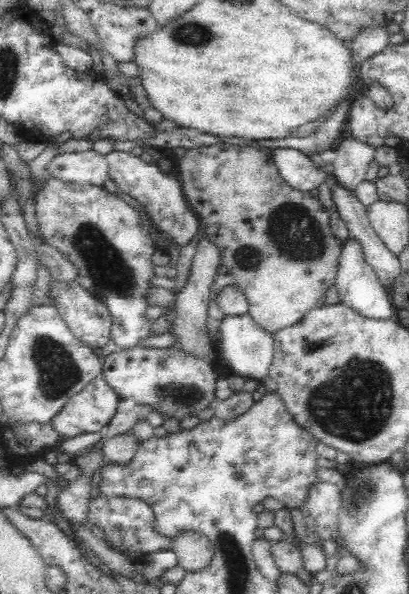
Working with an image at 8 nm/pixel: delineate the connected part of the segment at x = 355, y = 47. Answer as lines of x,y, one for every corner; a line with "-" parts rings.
368,27
362,30
358,36
348,41
352,57
352,64
356,72
359,72
361,63
367,58
378,54
381,50
390,44
386,27

